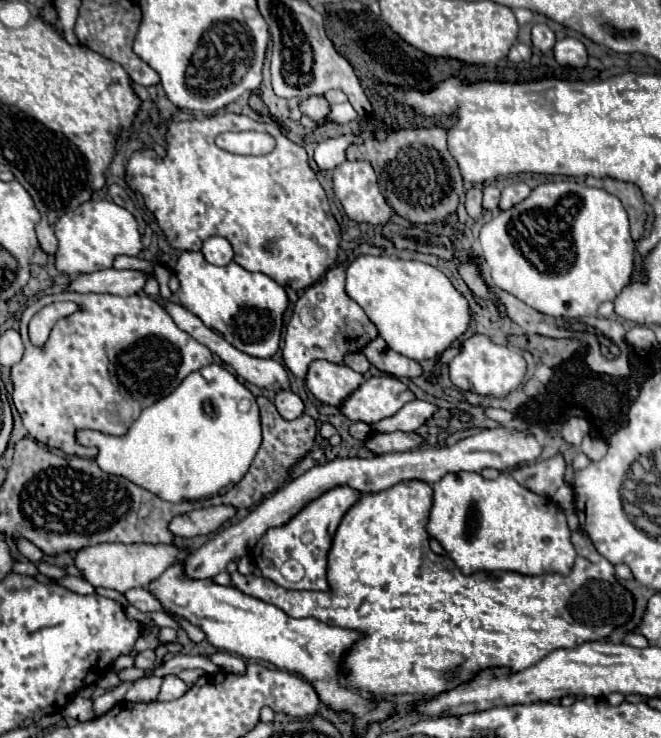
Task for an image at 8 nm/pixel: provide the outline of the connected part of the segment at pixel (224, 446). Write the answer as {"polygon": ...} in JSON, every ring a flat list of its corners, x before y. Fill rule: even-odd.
{"polygon":[[207,364,201,370,191,372,191,376,187,376,187,380,183,380,183,384,175,388,175,392,145,408,125,436,79,432,77,440,85,446,99,448,95,462,99,464,99,468,103,468,103,472,123,476,167,502,181,502,215,496,221,488,237,484,247,474,259,450,261,422,255,396,229,370,219,364]]}

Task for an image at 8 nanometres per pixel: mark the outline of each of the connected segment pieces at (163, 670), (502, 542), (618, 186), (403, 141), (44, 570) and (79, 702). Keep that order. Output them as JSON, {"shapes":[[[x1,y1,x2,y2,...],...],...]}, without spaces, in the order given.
{"shapes":[[[179,654,179,656,173,656,173,658,167,658,163,662,163,666,159,666,155,670,155,676,165,676,165,674,179,674,181,670,187,670,187,668,201,668,205,670,207,674,217,674,221,672,219,666,215,666,207,656,185,656,185,654]],[[455,472,443,476,433,484,433,508,427,522,427,532,447,552,463,574,481,570,503,570,525,576,541,576,557,572,567,576,575,564,575,548,571,544,571,530,563,510,547,496,539,496,513,480,509,472,501,472,497,480,485,480,477,472]],[[605,178,603,180,603,188,617,196,621,200,621,204,625,206,627,214,629,214,629,222,631,222,631,236,633,240,639,240,643,234,643,226,645,226,645,200,641,196,641,190,631,184,631,182,621,182,621,180,613,180,613,178]],[[439,126,397,130,385,140,363,134,363,142,351,144,345,154,347,160,367,160,373,164,383,196,399,216,413,224,443,222,447,212,457,210,459,198,465,192,459,168,447,150,447,132]],[[37,562,37,570,49,578,63,578,65,576,65,570,63,568,57,568,53,564,47,564,47,562]],[[74,695,71,700,60,710,64,718,71,717,80,722,85,722,95,718,92,701,81,698,80,695]]]}

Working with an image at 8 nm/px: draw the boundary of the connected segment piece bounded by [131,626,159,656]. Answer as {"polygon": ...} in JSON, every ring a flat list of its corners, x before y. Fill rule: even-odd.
{"polygon":[[153,626,149,634,143,634,143,636,137,640,135,650,131,652,131,656,137,656,137,654,143,652,143,650,155,650,155,648,159,646,159,638,157,638,157,636,159,636,159,626]]}

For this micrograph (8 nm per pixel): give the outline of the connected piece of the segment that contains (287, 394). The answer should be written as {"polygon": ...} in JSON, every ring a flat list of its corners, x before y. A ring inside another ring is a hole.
{"polygon":[[279,390,277,396,275,396,275,406,277,406,277,412,285,420,295,420,295,418,299,418,303,414,301,398,291,390]]}

